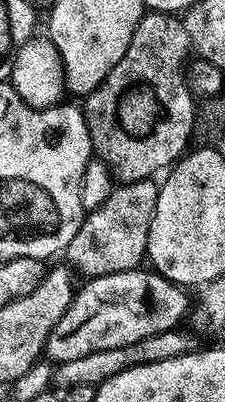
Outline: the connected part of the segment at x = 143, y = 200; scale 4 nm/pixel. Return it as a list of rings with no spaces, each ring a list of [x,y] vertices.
[[[154,179],[145,181],[127,181],[111,188],[107,192],[106,198],[101,203],[93,206],[94,210],[87,212],[80,223],[80,231],[72,235],[72,243],[64,250],[64,257],[67,262],[79,274],[83,273],[83,278],[103,277],[104,275],[116,275],[120,271],[132,271],[139,268],[147,260],[146,248],[148,247],[148,231],[152,223],[152,215],[156,207],[158,198],[159,182]]]

